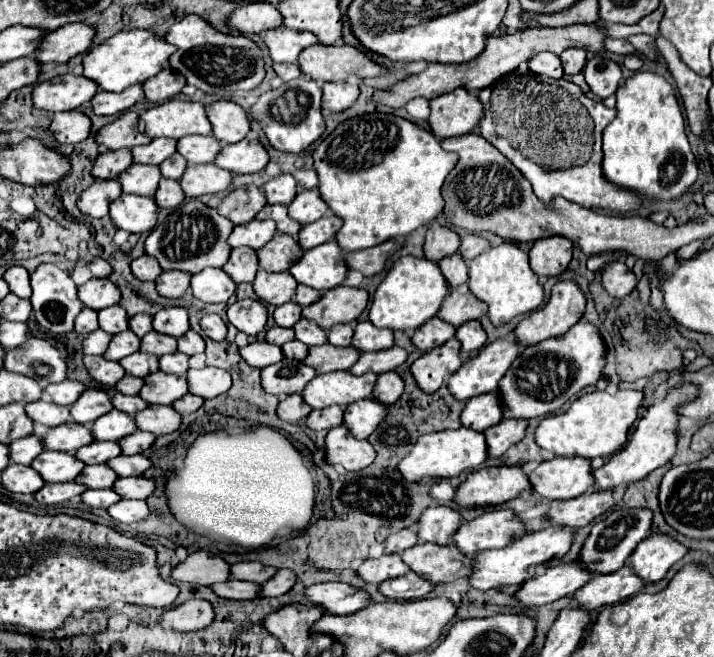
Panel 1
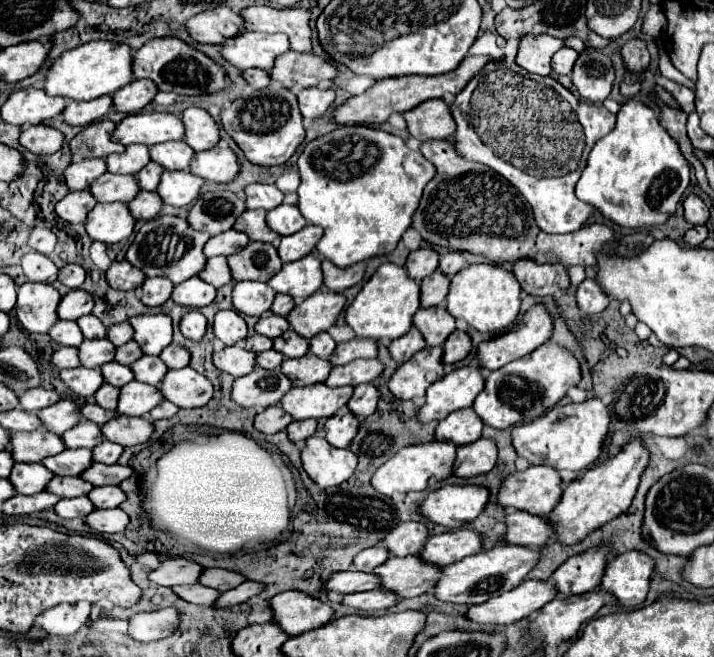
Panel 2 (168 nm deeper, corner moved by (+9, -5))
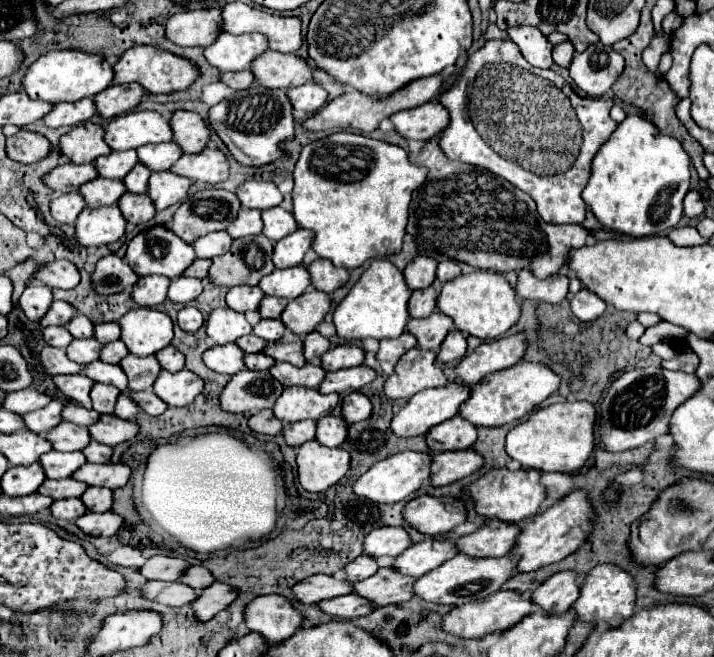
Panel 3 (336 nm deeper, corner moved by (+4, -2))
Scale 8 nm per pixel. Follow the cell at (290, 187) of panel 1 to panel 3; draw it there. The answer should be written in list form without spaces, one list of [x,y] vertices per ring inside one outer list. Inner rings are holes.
[[[248,180],[236,188],[236,196],[244,208],[256,208],[256,210],[268,210],[282,202],[282,194],[272,182]]]

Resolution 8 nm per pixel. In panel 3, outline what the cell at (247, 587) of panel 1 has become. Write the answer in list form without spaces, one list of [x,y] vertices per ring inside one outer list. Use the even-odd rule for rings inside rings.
[[[148,580],[140,588],[140,592],[142,592],[142,598],[146,598],[146,600],[160,602],[164,606],[172,607],[190,604],[198,596],[198,592],[188,588],[186,584],[180,584],[180,582],[156,582],[156,580]]]

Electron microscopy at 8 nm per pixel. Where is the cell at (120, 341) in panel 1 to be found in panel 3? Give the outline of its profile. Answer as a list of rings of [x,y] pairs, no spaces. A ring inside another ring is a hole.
[[[84,338],[84,340],[72,340],[72,344],[66,348],[66,354],[70,360],[78,362],[80,366],[86,366],[94,360],[98,360],[102,350],[102,344],[94,338]]]

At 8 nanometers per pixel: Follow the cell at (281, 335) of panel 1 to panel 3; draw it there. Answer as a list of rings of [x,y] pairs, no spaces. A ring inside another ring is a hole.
[[[248,334],[248,336],[240,336],[238,340],[236,340],[236,344],[240,344],[240,348],[246,352],[246,354],[250,354],[250,352],[262,352],[262,348],[264,348],[264,344],[266,342],[262,342],[258,336],[254,336],[254,334]]]

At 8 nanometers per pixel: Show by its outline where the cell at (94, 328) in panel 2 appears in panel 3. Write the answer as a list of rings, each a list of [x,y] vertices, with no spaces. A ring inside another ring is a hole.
[[[74,316],[70,322],[68,322],[68,332],[74,336],[74,338],[90,338],[92,336],[92,330],[94,330],[94,324],[86,318],[86,316]]]

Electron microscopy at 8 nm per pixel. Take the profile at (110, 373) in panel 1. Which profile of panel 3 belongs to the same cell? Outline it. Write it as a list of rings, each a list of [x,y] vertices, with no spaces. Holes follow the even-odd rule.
[[[72,374],[72,376],[54,376],[52,378],[56,388],[70,400],[74,400],[76,404],[84,406],[84,408],[90,408],[90,388],[92,388],[92,380],[88,376],[82,376],[82,374]]]

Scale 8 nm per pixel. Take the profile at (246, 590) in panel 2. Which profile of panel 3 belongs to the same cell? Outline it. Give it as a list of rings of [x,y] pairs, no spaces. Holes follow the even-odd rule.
[[[214,582],[208,588],[202,590],[202,594],[192,602],[192,610],[194,610],[194,618],[196,622],[208,622],[210,618],[214,618],[220,610],[224,610],[234,598],[236,598],[236,590],[232,586]]]

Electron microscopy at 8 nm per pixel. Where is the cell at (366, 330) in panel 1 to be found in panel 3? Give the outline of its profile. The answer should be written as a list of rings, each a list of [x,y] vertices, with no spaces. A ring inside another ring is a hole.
[[[340,344],[340,346],[330,348],[320,360],[322,360],[322,368],[326,372],[352,368],[352,366],[358,366],[364,362],[364,350],[354,344]]]

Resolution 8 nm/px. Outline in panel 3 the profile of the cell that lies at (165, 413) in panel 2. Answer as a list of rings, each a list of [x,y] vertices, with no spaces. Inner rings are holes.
[[[144,390],[144,392],[128,392],[128,396],[132,396],[132,400],[138,404],[138,408],[150,416],[160,416],[168,406],[152,392],[152,390]]]

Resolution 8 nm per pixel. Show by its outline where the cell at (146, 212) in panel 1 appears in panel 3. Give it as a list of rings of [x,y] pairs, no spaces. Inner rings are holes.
[[[100,206],[100,208],[84,208],[74,224],[76,240],[80,246],[102,246],[116,242],[124,236],[126,220],[120,210],[114,206]]]

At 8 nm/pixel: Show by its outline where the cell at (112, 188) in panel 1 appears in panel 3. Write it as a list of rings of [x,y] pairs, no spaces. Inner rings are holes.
[[[78,192],[54,196],[54,200],[50,202],[50,214],[60,224],[74,224],[82,208],[84,208],[84,200]]]

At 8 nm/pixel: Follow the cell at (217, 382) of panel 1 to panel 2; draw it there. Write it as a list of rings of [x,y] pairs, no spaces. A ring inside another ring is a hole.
[[[191,367],[167,371],[159,389],[167,401],[179,407],[203,407],[213,395],[211,381]]]

